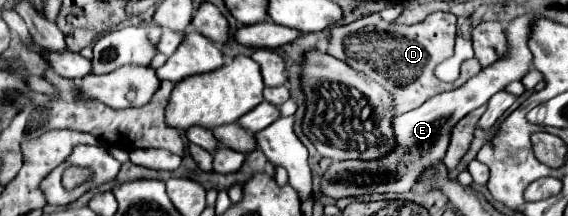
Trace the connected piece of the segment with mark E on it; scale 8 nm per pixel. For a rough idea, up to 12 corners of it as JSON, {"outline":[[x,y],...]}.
{"outline":[[533,16],[507,26],[509,54],[461,88],[393,118],[385,160],[333,162],[337,198],[399,194],[441,160],[451,128],[531,66]]}

